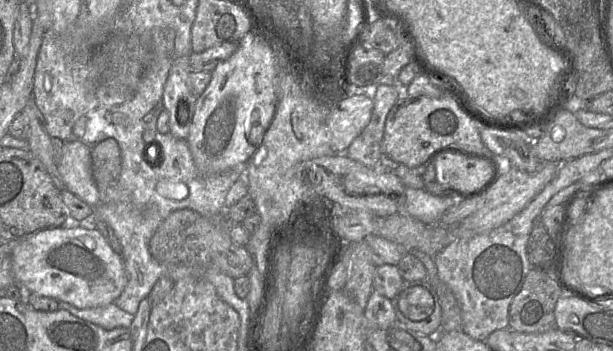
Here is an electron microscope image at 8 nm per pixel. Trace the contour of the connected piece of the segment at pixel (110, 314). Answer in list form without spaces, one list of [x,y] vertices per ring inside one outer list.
[[[58,301],[58,306],[59,310],[67,310],[72,315],[106,330],[118,327],[130,328],[134,319],[134,315],[123,311],[114,303],[95,308],[78,309],[69,303]]]

